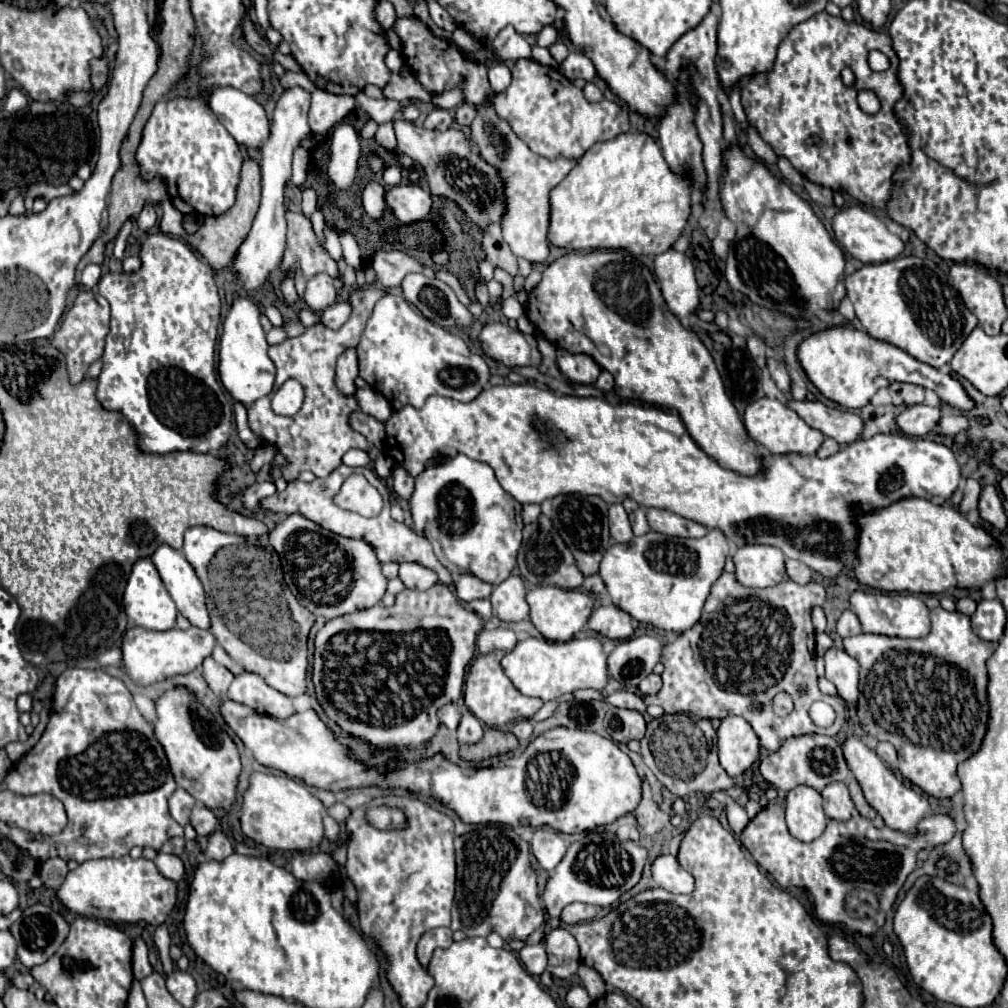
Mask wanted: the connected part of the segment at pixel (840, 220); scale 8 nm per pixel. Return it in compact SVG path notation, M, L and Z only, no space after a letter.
M857 205L855 207L845 207L839 213L835 213L833 219L831 219L831 227L833 227L833 233L835 233L837 241L839 241L839 245L851 257L855 257L855 259L859 259L863 263L883 263L883 261L891 261L891 259L899 257L903 253L903 249L905 249L903 241L897 235L889 233L887 227L875 215L867 213L865 209L857 207Z

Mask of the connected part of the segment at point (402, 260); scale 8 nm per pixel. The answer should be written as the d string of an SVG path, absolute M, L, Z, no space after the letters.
M377 251L371 261L371 267L375 269L379 283L385 289L399 287L401 281L405 279L405 275L423 271L423 265L417 259L413 259L401 251Z

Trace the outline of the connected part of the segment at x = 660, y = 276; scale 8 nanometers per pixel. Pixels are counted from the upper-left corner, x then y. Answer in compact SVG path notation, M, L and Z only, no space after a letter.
M667 249L655 257L655 277L661 293L679 319L687 319L699 305L699 287L695 281L693 263L685 253Z

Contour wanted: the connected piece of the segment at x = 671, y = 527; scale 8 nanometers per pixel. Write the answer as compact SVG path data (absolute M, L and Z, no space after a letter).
M647 509L647 521L653 531L673 537L703 537L709 531L705 525L675 515L667 509Z

